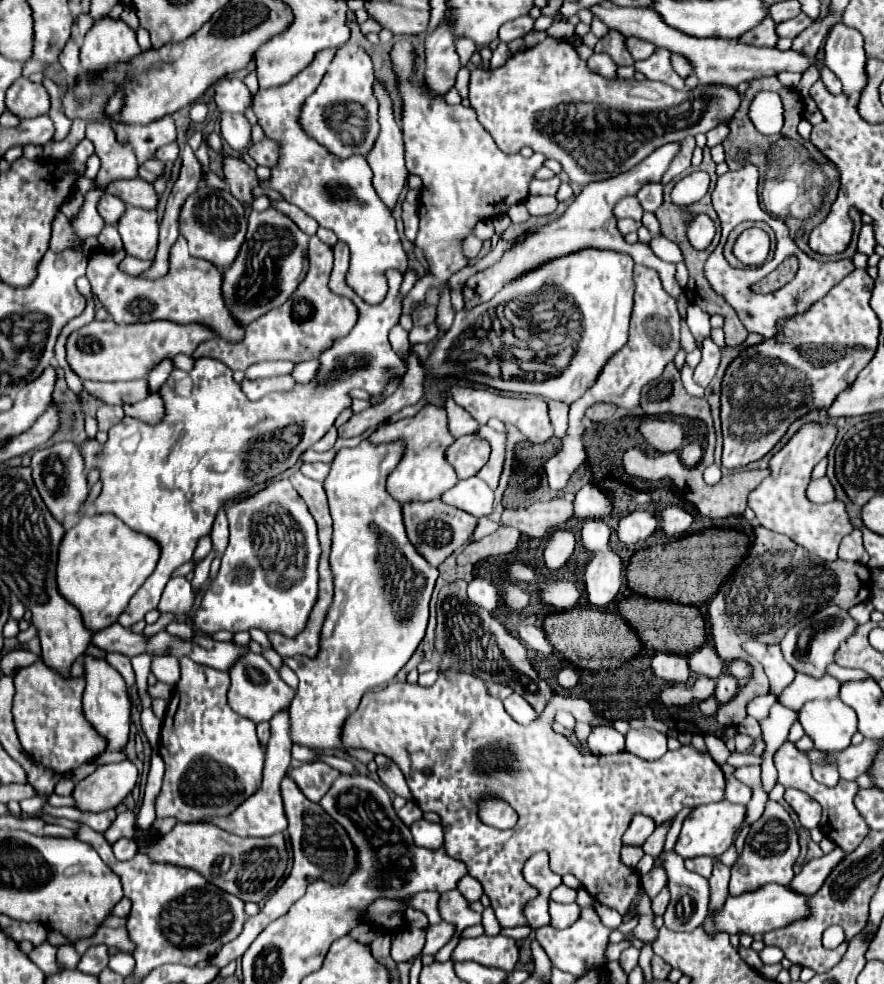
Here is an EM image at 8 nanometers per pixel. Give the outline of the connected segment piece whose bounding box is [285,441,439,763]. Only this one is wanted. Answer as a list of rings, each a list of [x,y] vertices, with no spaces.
[[[363,441],[353,449],[341,449],[333,463],[331,473],[325,479],[325,491],[329,499],[329,509],[333,517],[333,549],[331,549],[331,569],[335,575],[335,597],[333,605],[327,613],[321,647],[317,657],[309,659],[303,655],[285,659],[297,677],[299,689],[291,703],[291,739],[293,743],[313,747],[313,749],[343,749],[349,757],[369,763],[375,753],[365,749],[345,749],[341,743],[341,731],[345,719],[357,709],[361,697],[387,681],[391,681],[401,667],[411,659],[417,645],[425,637],[427,619],[429,619],[429,599],[435,587],[435,579],[439,571],[431,567],[409,543],[401,503],[387,493],[387,477],[397,467],[405,453],[403,441],[391,443],[369,443]]]

